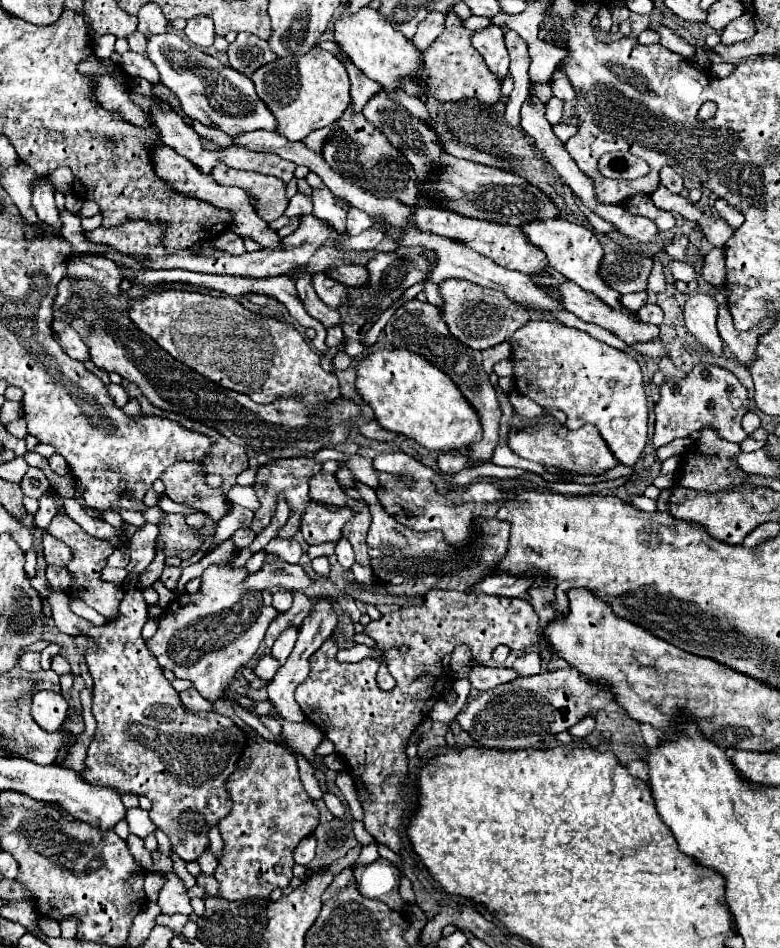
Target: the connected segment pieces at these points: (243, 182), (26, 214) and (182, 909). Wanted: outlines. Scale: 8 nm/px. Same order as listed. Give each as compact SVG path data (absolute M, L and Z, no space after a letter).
M223 163L213 169L215 183L225 187L241 187L249 197L255 199L255 211L267 223L281 217L289 199L285 197L285 183L271 175L261 175L253 171L229 169Z
M15 165L5 169L5 175L1 175L1 187L9 193L9 197L13 199L13 203L17 205L21 217L27 223L37 223L39 219L35 215L35 211L31 209L31 195L33 195L33 181L43 175L35 173L31 167L27 165Z
M175 871L161 873L161 875L167 879L167 883L161 887L159 899L157 899L157 905L161 907L161 911L167 915L173 915L173 913L189 915L193 909L189 905L189 897L187 897L187 889L185 889L183 881L177 877Z

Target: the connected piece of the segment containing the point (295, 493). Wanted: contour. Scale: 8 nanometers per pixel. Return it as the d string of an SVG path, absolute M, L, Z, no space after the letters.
M297 457L297 459L279 459L279 461L273 461L269 465L263 465L257 473L257 479L255 479L255 491L257 491L257 497L259 497L259 503L261 503L261 509L255 511L255 517L253 517L253 523L251 523L251 529L255 533L259 533L261 529L265 529L271 521L271 517L275 515L275 507L277 507L277 493L283 493L287 497L287 503L291 509L297 509L299 513L305 511L305 507L309 505L309 481L303 481L303 479L311 479L317 471L321 471L321 463L317 463L313 457Z

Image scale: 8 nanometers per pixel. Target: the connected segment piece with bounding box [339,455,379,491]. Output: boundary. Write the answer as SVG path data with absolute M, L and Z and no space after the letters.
M351 455L351 457L347 457L345 463L339 463L339 465L351 469L361 483L365 483L365 485L369 485L371 489L377 491L377 487L379 487L379 477L377 477L377 471L375 471L371 459L365 459L365 457L361 457L361 455Z

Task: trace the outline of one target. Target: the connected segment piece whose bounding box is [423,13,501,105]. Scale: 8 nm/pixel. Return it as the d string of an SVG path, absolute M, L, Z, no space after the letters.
M447 13L445 31L439 35L437 41L423 53L425 69L429 73L427 87L439 101L459 101L459 99L479 99L481 103L495 105L501 97L501 83L499 79L485 67L481 55L471 45L473 31L465 29L461 19L455 13Z

